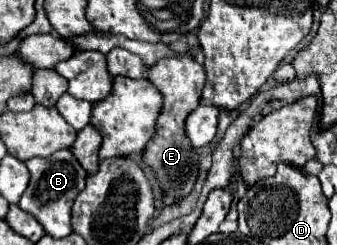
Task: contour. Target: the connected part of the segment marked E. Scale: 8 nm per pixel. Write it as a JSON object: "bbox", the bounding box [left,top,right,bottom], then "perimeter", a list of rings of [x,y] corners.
{"bbox":[141,54,205,204],"perimeter":[[[177,54],[171,58],[163,58],[161,62],[157,62],[157,66],[149,68],[147,80],[163,96],[163,108],[155,124],[155,136],[147,142],[141,160],[155,172],[157,182],[163,190],[165,204],[179,204],[193,190],[199,176],[199,160],[195,148],[187,138],[185,118],[199,106],[201,90],[205,84],[205,70],[189,54]]]}

